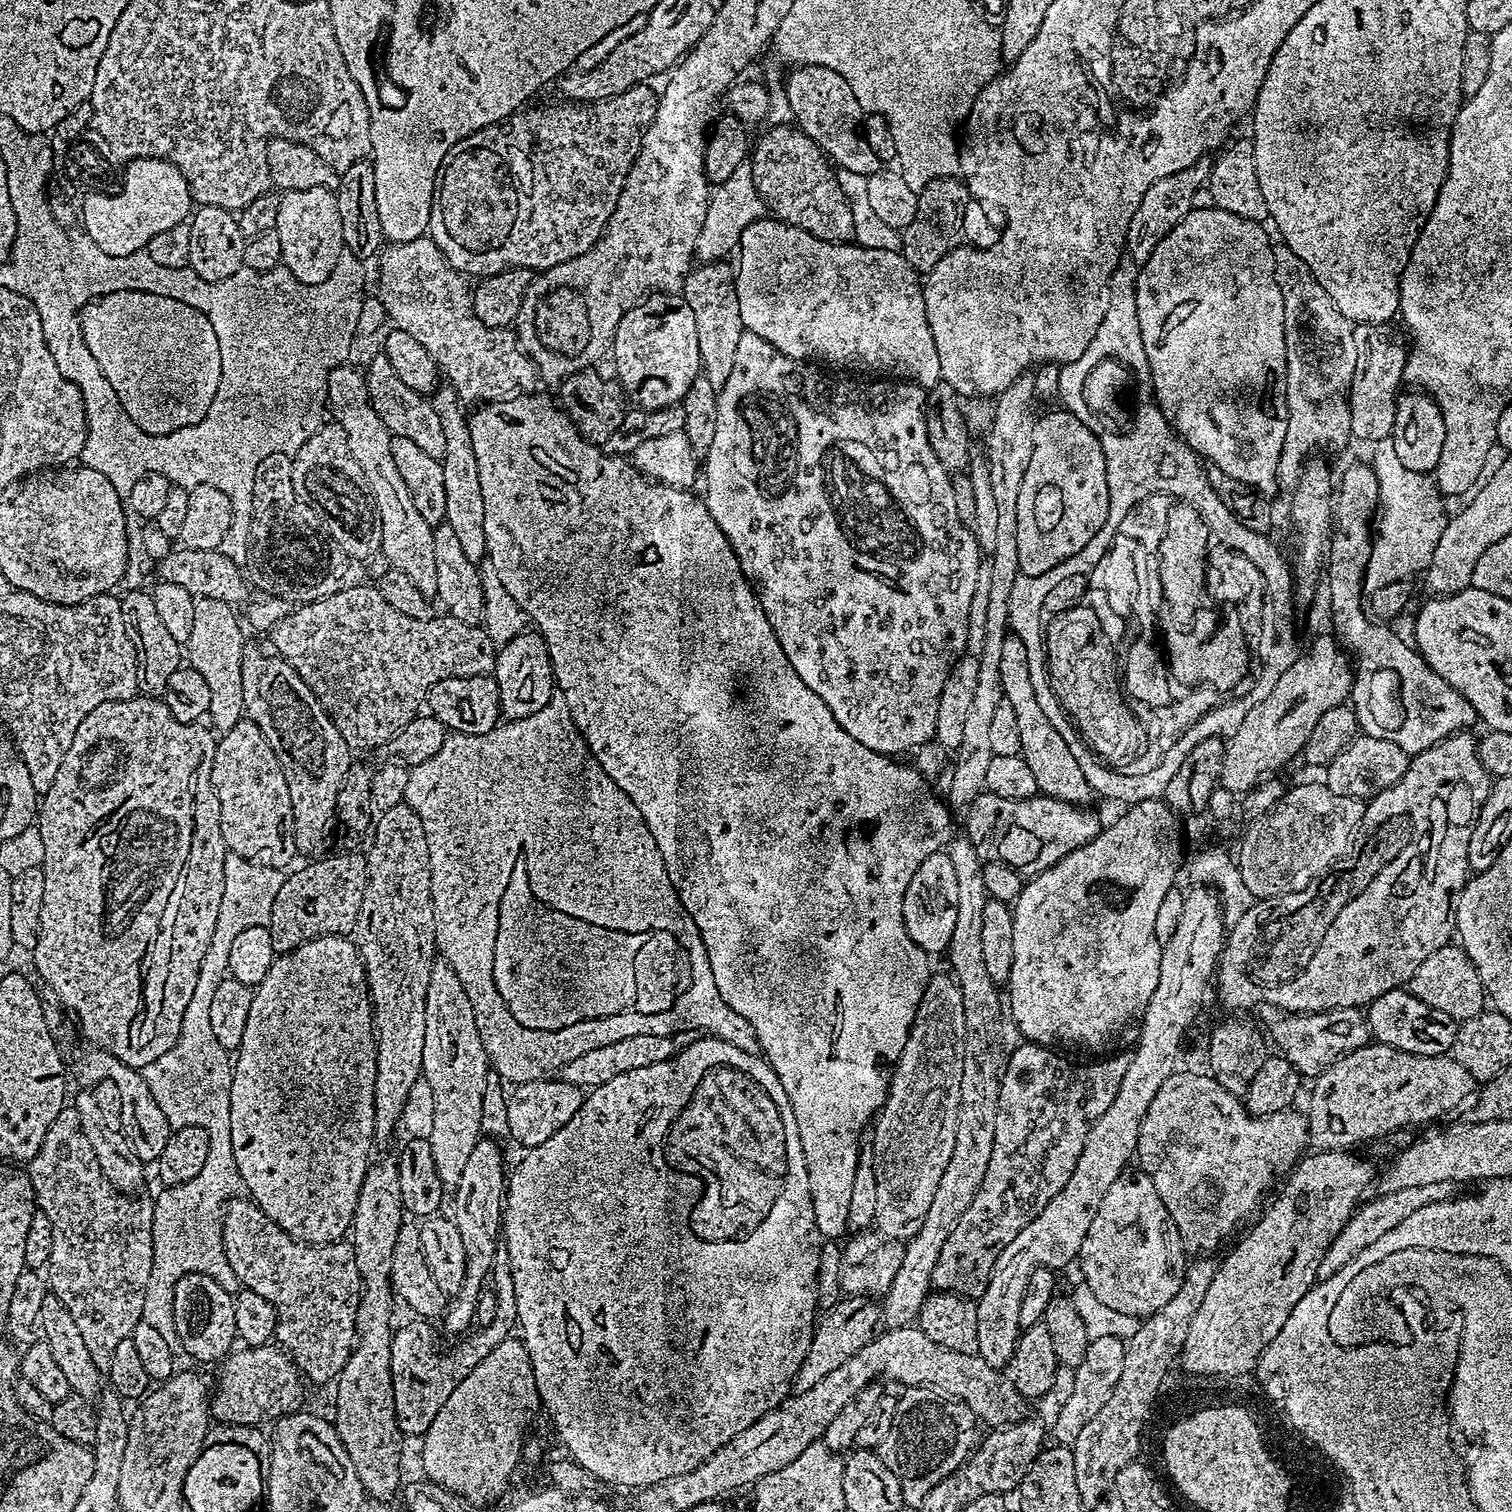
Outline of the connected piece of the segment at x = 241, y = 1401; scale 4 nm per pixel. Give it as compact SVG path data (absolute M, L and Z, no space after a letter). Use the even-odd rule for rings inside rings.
M263 1344L257 1348L249 1348L247 1346L240 1346L235 1349L223 1361L222 1367L224 1369L220 1372L220 1377L217 1378L216 1384L214 1380L214 1387L210 1392L210 1416L213 1421L221 1420L221 1425L224 1426L249 1426L248 1424L264 1424L269 1422L275 1422L280 1419L281 1416L288 1416L291 1412L299 1412L305 1407L304 1404L304 1384L306 1385L305 1377L300 1375L300 1370L297 1368L296 1363L293 1362L292 1357L279 1346L273 1346L272 1344Z

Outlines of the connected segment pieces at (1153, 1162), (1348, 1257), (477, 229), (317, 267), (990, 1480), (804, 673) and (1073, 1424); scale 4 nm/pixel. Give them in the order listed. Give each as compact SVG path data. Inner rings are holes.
M1177 1070L1162 1082L1162 1090L1154 1094L1154 1102L1150 1102L1150 1110L1146 1110L1146 1118L1138 1130L1135 1154L1135 1159L1140 1160L1139 1171L1154 1182L1162 1206L1166 1206L1170 1218L1174 1218L1180 1240L1192 1254L1212 1254L1223 1240L1231 1241L1236 1223L1261 1207L1260 1199L1273 1191L1276 1176L1291 1172L1309 1147L1308 1117L1303 1111L1251 1116L1241 1097L1220 1086L1211 1074L1203 1074Z
M1433 1182L1431 1186L1410 1186L1406 1190L1383 1192L1376 1195L1374 1200L1365 1199L1360 1207L1352 1213L1346 1226L1342 1226L1342 1230L1338 1232L1338 1238L1334 1238L1334 1242L1330 1244L1330 1250L1326 1250L1326 1255L1322 1258L1322 1266L1318 1266L1317 1281L1334 1278L1334 1274L1338 1274L1338 1270L1342 1270L1342 1266L1346 1266L1346 1262L1354 1262L1354 1258L1358 1258L1358 1254L1362 1254L1362 1250L1366 1250L1366 1246L1370 1246L1370 1242L1378 1242L1378 1238L1382 1238L1382 1234L1394 1230L1394 1226L1398 1226L1398 1222L1403 1222L1405 1218L1410 1218L1410 1214L1422 1210L1422 1206L1451 1200L1457 1195L1457 1192L1457 1185L1450 1182Z
M639 84L614 98L591 102L559 103L544 104L541 108L525 107L521 111L512 113L507 120L501 120L499 124L492 124L489 128L483 128L462 138L448 151L439 170L436 171L436 185L432 191L432 209L430 210L427 235L431 236L438 246L438 250L442 250L446 262L450 262L452 268L463 272L465 277L493 276L499 272L505 272L507 268L530 268L533 270L553 268L562 262L570 262L570 258L578 258L582 254L586 254L586 250L590 250L600 241L600 235L604 233L610 214L614 214L616 209L618 194L622 194L626 174L630 174L632 164L636 160L644 132L650 126L656 113L658 92L648 84Z
M330 188L294 190L280 196L276 223L278 238L282 238L282 264L298 278L298 282L317 284L326 282L338 266L338 258L345 252L342 238L342 218L338 214L336 193Z
M1031 1418L1016 1420L1013 1424L1006 1424L1002 1428L992 1428L989 1436L985 1440L983 1437L975 1445L974 1451L958 1473L959 1479L964 1479L963 1491L969 1497L1015 1493L1019 1489L1022 1478L1026 1478L1026 1470L1030 1470L1038 1454L1046 1447L1044 1432L1046 1436L1046 1424Z
M746 330L742 334L742 338L738 338L734 370L730 370L730 378L726 381L726 386L722 386L718 390L718 426L714 429L714 442L710 442L708 455L702 460L702 488L704 484L702 499L704 505L710 510L710 518L714 518L714 522L718 522L722 534L726 534L726 538L742 566L745 578L752 583L752 588L756 591L756 597L760 599L760 605L770 622L770 626L774 626L774 634L778 634L782 654L786 654L790 666L794 666L794 674L798 674L798 678L802 678L802 682L806 682L806 686L810 686L810 690L814 690L814 694L818 694L818 698L822 698L822 702L826 702L826 706L830 706L830 714L834 714L834 718L838 718L838 726L842 726L842 730L846 730L846 734L850 734L850 738L855 738L857 742L862 742L862 746L870 746L870 750L881 752L884 756L895 757L900 754L896 752L909 751L908 753L911 753L935 737L936 723L938 722L938 698L942 698L942 686L946 686L946 678L950 674L950 670L956 665L957 660L965 655L968 647L970 601L974 598L975 582L980 576L979 566L982 561L982 553L976 541L976 535L958 518L957 507L954 506L952 476L942 468L942 463L938 462L938 458L934 456L934 451L930 448L926 434L926 422L924 421L925 389L921 388L919 384L889 382L884 378L873 379L876 380L873 384L859 384L856 380L831 380L828 376L811 376L804 368L807 367L801 361L782 354L773 344L758 338L758 334Z
M1103 1337L1089 1341L1086 1356L1076 1367L1074 1374L1074 1391L1065 1404L1055 1409L1056 1421L1050 1424L1050 1432L1056 1435L1055 1443L1060 1446L1071 1446L1075 1438L1085 1428L1086 1422L1105 1405L1114 1390L1115 1383L1121 1377L1122 1362L1125 1361L1127 1345L1118 1338Z

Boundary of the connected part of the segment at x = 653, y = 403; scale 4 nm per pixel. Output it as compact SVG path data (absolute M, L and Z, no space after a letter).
M654 292L632 305L618 322L610 356L616 359L615 379L635 407L671 408L679 405L686 390L690 390L690 382L701 375L698 330L694 326L694 313L683 295Z

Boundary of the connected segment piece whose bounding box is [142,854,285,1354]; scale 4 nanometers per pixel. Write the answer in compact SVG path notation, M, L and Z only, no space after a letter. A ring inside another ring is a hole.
M229 854L224 863L226 890L222 890L222 910L218 910L218 926L214 926L214 938L206 950L202 970L198 974L196 999L184 1015L178 1042L161 1051L151 1064L145 1064L142 1075L154 1102L158 1102L166 1122L173 1130L186 1126L204 1128L209 1136L218 1141L218 1154L206 1158L206 1166L190 1182L175 1189L176 1196L155 1197L152 1214L152 1269L150 1282L146 1282L146 1302L142 1302L144 1321L162 1334L166 1346L174 1354L183 1353L184 1347L174 1330L174 1288L182 1277L197 1272L206 1274L233 1294L242 1285L238 1274L230 1266L224 1253L226 1224L220 1221L216 1211L231 1196L242 1192L238 1162L234 1162L234 1146L230 1146L230 1082L233 1061L230 1053L218 1046L214 1029L210 1027L210 1001L218 982L228 976L230 949L242 930L250 926L266 928L270 922L270 910L274 910L274 897L282 887L285 873L278 868L255 864L241 856ZM220 1139L220 1140L219 1140ZM220 1152L220 1156L219 1156Z

